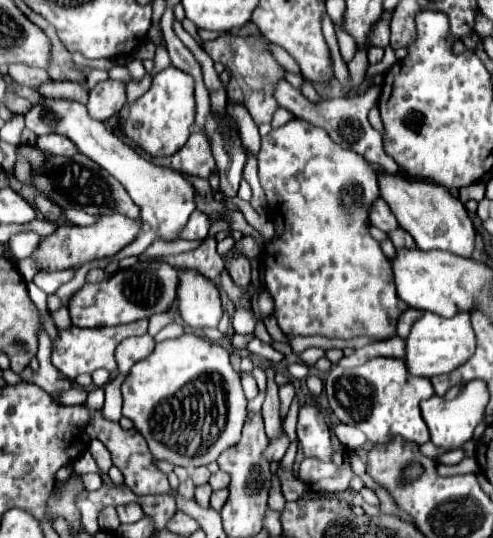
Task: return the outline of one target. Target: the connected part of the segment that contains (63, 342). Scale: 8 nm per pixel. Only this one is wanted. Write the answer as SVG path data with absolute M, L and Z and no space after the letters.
M136 321L132 325L116 325L116 327L104 327L104 329L80 329L76 325L70 325L70 329L58 329L56 339L52 341L52 365L70 381L74 381L78 375L88 373L92 375L96 369L106 369L110 373L116 371L116 347L128 337L144 335L148 327L148 321Z

